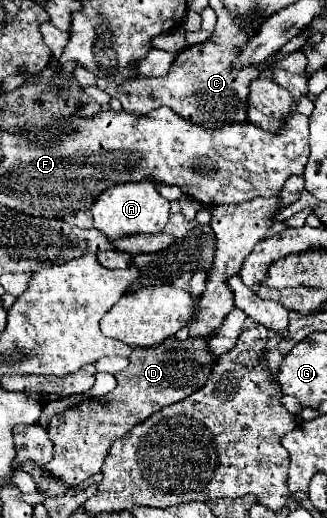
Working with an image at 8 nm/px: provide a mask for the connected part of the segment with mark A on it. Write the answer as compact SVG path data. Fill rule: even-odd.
M136 181L136 183L118 183L100 193L92 205L94 227L102 231L110 239L118 239L122 235L132 233L160 233L170 215L170 201L158 193L158 185L154 181Z

